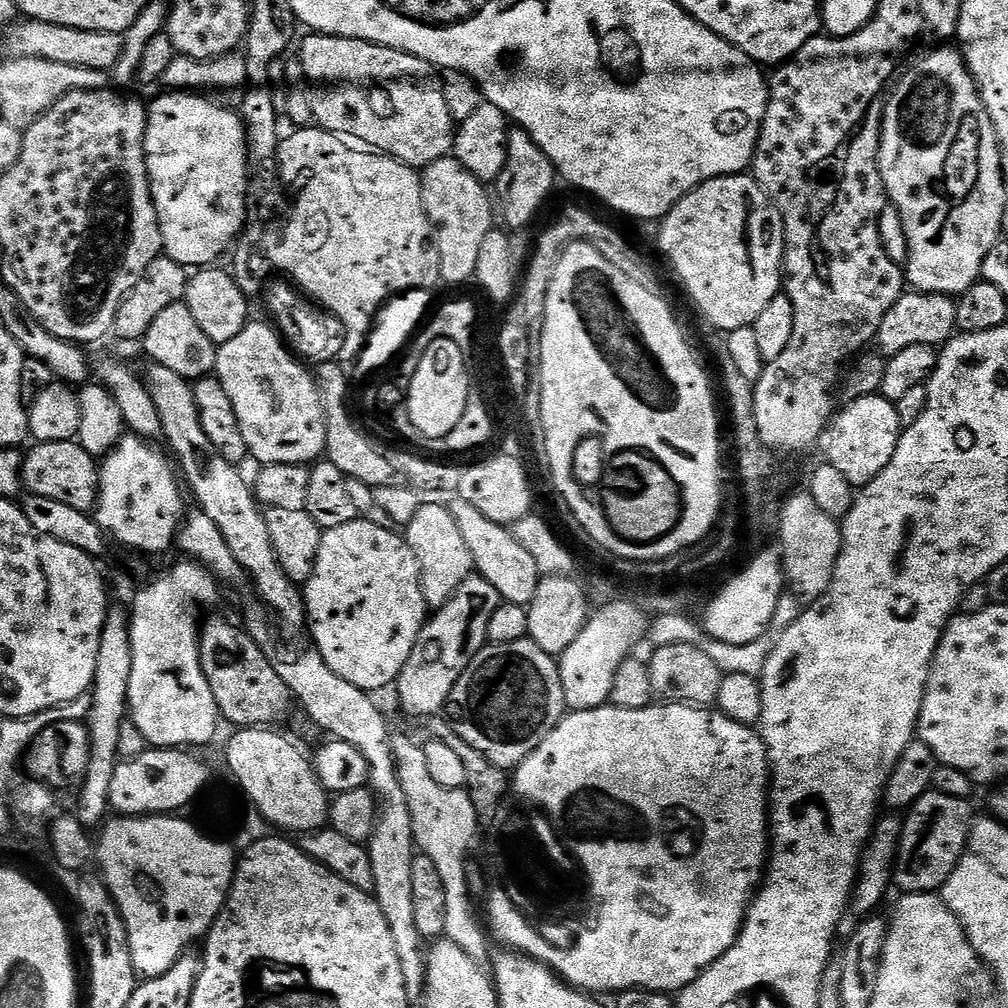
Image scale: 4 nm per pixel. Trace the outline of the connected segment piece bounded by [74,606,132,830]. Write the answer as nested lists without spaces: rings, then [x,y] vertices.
[[[116,606],[109,607],[108,617],[102,626],[102,642],[98,646],[98,666],[94,670],[90,703],[86,713],[86,727],[92,747],[90,766],[84,775],[84,783],[78,789],[80,805],[74,809],[76,819],[88,830],[99,829],[110,812],[108,795],[110,794],[110,778],[114,778],[114,770],[118,763],[118,734],[121,733],[121,728],[129,715],[128,691],[130,690],[131,665],[129,613],[125,609],[123,612]]]

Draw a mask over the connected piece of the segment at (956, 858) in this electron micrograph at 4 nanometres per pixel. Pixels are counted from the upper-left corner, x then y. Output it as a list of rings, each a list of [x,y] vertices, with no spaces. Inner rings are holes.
[[[930,790],[921,799],[912,805],[904,820],[904,830],[900,833],[900,849],[896,852],[896,866],[894,869],[894,884],[904,894],[913,892],[939,893],[950,874],[958,866],[968,845],[968,833],[972,831],[974,815],[972,816],[971,803],[968,800],[950,798],[941,792]]]

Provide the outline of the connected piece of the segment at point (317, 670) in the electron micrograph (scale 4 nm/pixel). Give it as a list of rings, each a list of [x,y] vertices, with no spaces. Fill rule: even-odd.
[[[255,602],[250,605],[244,616],[244,624],[243,627],[253,642],[264,649],[268,661],[275,666],[282,682],[286,682],[286,686],[292,691],[299,707],[300,704],[304,707],[305,714],[322,731],[329,732],[327,735],[331,739],[346,742],[351,748],[358,750],[358,754],[364,759],[368,770],[368,784],[378,801],[376,825],[366,844],[374,870],[374,895],[382,914],[386,914],[386,926],[390,926],[390,934],[394,938],[408,999],[412,1002],[419,1001],[424,995],[428,964],[426,948],[418,934],[418,925],[414,922],[414,893],[410,870],[414,855],[412,819],[406,806],[406,794],[402,794],[402,786],[398,782],[396,760],[392,756],[393,733],[388,732],[388,724],[384,721],[379,706],[372,701],[375,699],[358,686],[350,686],[346,678],[338,678],[338,674],[334,674],[334,670],[326,666],[317,648],[308,646],[305,652],[299,652],[296,648],[284,648],[279,652],[276,649],[278,636],[274,631],[270,612],[264,604]]]

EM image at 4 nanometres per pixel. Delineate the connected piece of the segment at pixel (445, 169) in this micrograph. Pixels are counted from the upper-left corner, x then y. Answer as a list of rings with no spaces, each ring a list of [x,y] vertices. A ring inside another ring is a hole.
[[[449,154],[440,160],[436,160],[433,164],[427,164],[427,166],[422,169],[420,185],[422,186],[422,202],[424,203],[424,209],[429,218],[431,218],[435,231],[438,233],[438,243],[440,245],[440,280],[448,284],[464,284],[468,279],[471,281],[476,274],[478,254],[482,251],[482,242],[486,242],[486,234],[493,231],[494,228],[494,224],[492,224],[492,204],[494,208],[494,200],[493,197],[492,200],[488,197],[488,192],[484,189],[487,188],[485,181],[478,179],[474,174],[470,174],[470,170],[466,170],[466,166],[462,166],[462,162],[457,160],[455,155]]]

